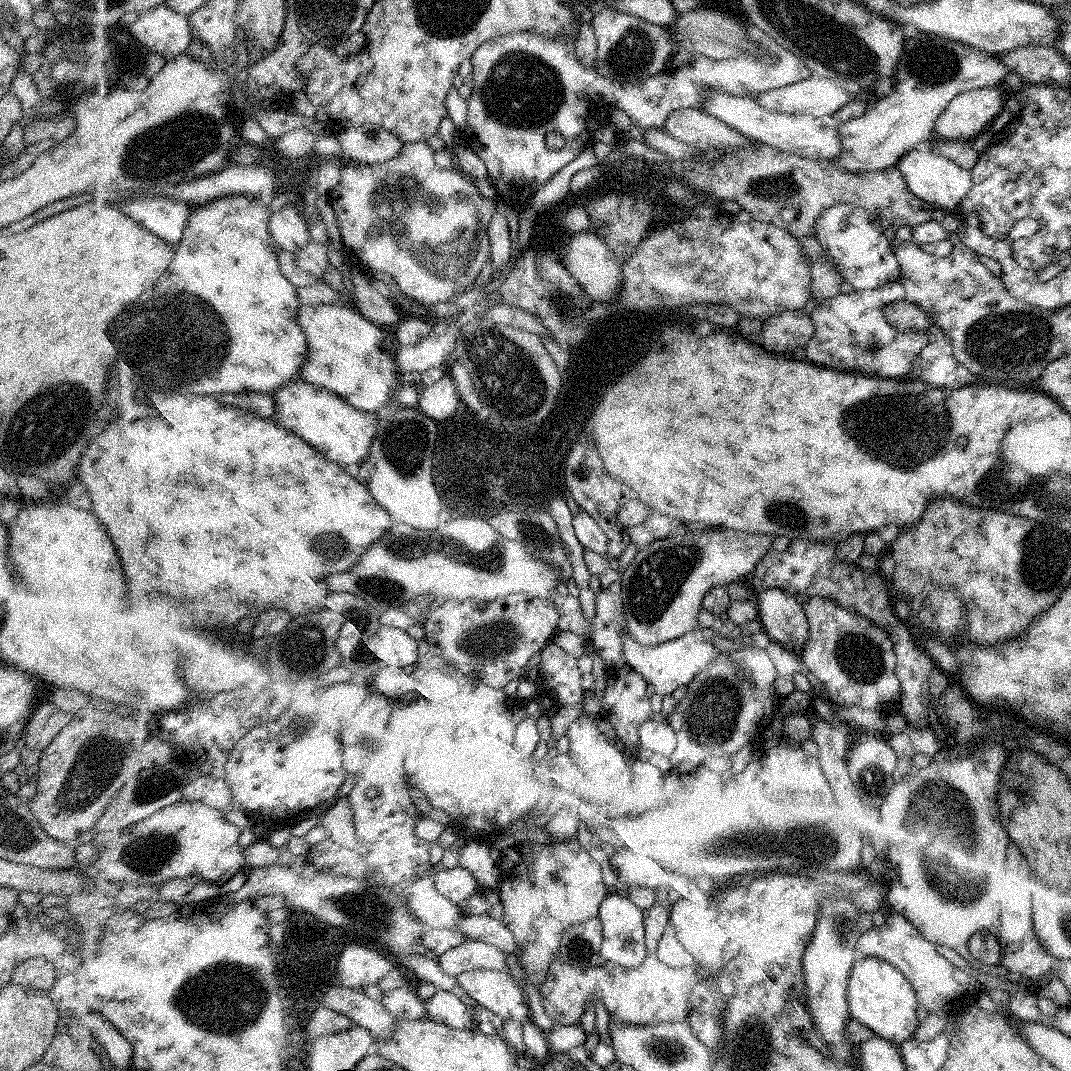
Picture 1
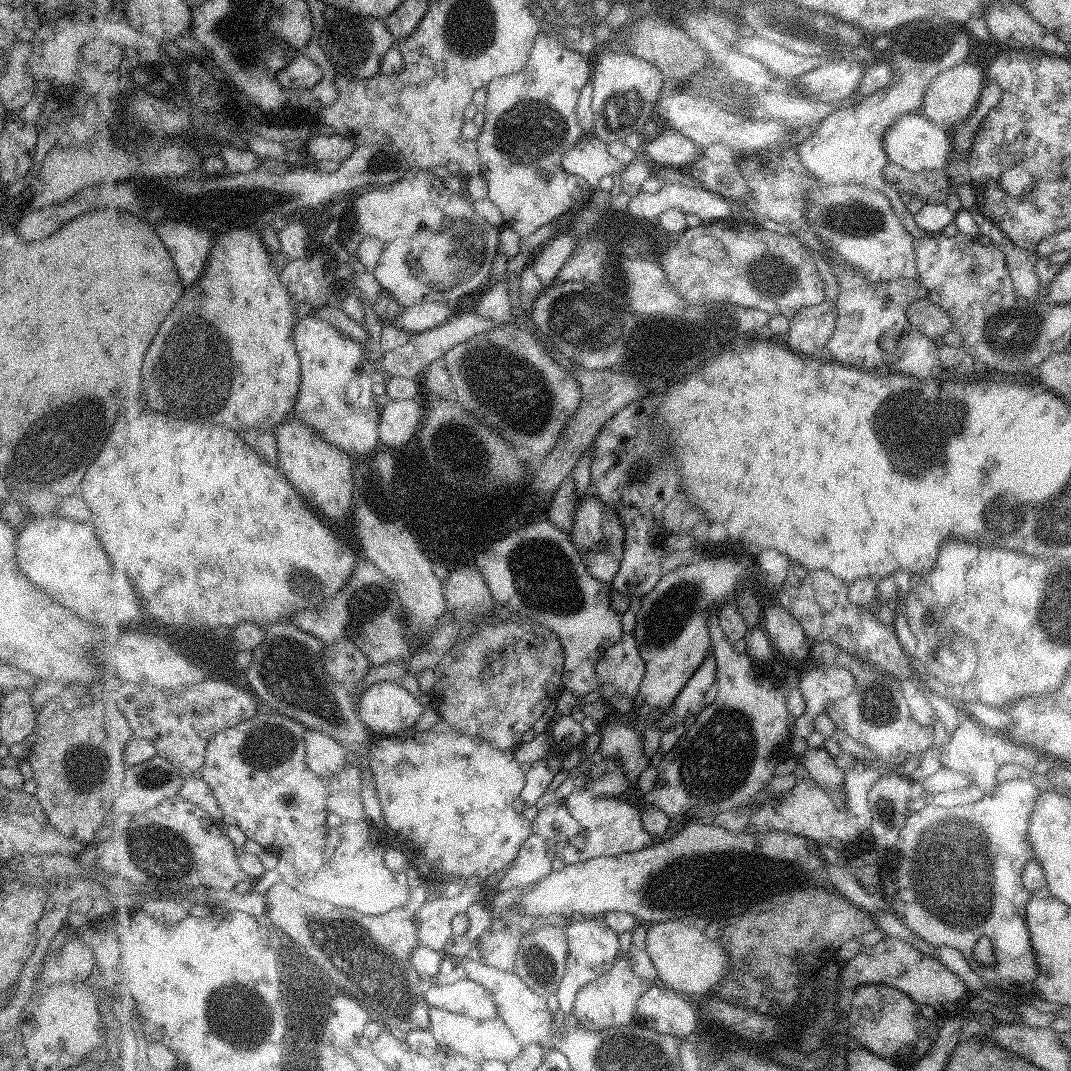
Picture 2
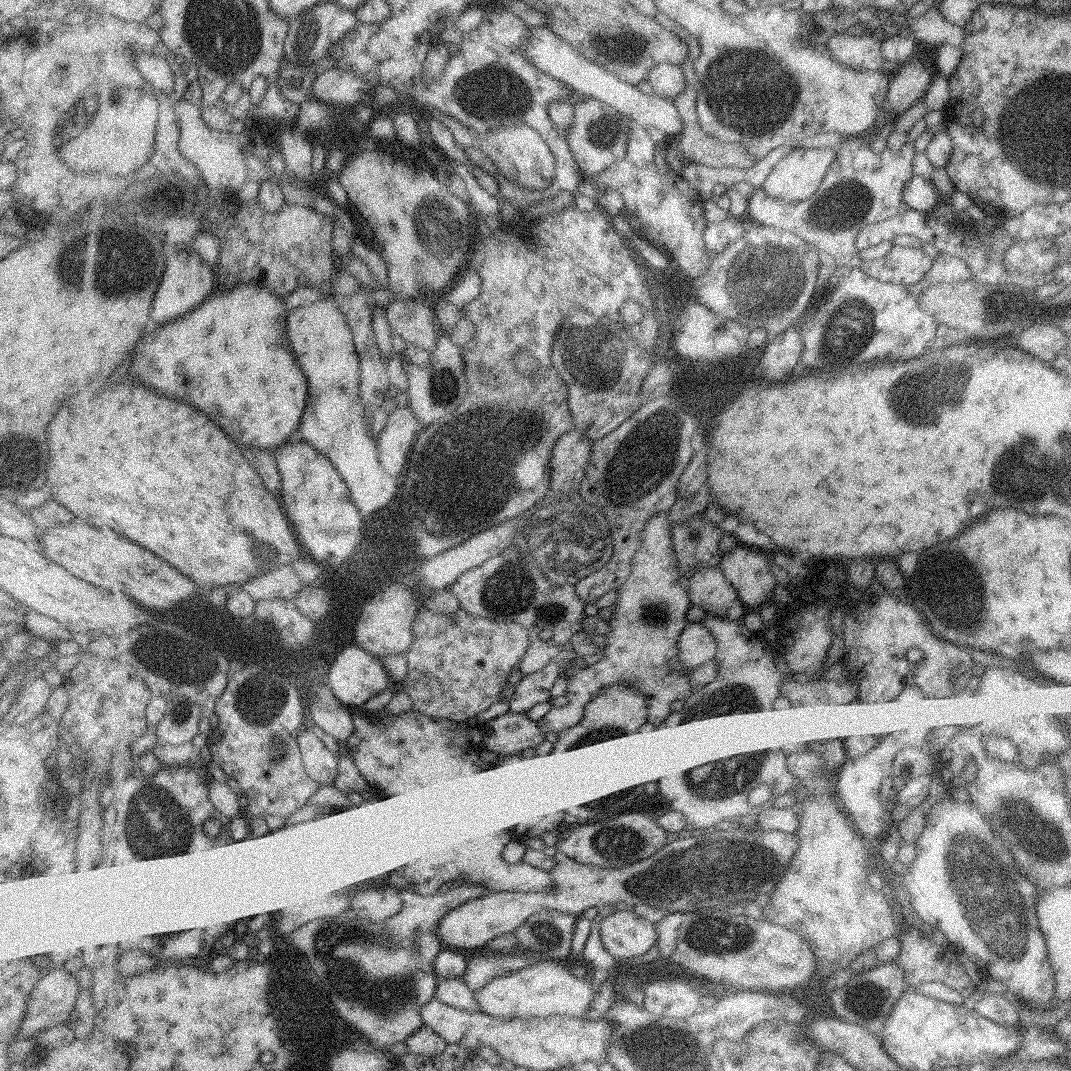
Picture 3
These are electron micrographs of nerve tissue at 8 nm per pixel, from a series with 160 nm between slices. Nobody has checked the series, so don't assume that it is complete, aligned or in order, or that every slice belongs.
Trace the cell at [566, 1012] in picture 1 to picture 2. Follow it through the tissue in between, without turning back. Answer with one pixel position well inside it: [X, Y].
[612, 1001]

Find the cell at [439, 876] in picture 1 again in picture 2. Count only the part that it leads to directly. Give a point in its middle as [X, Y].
[436, 919]

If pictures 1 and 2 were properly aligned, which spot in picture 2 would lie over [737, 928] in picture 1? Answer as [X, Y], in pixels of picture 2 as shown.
[728, 956]

